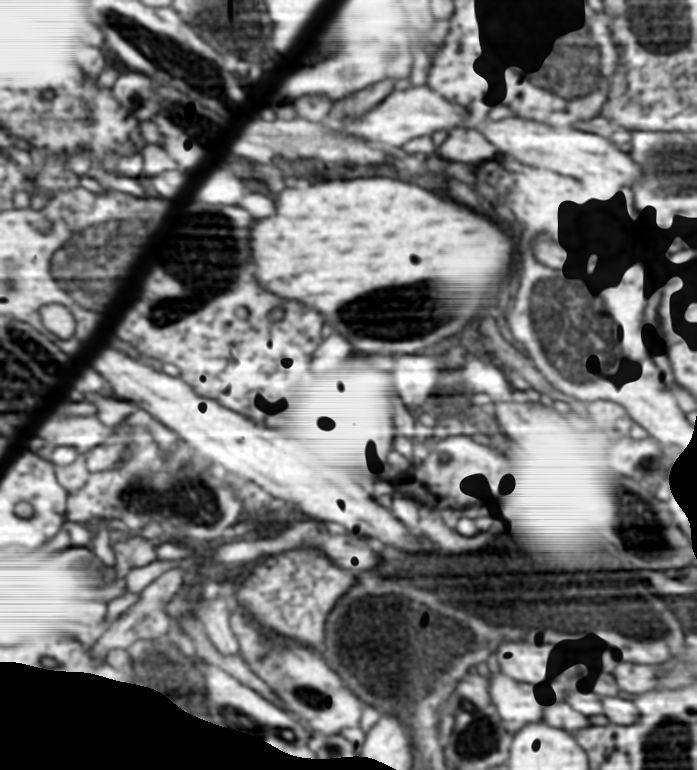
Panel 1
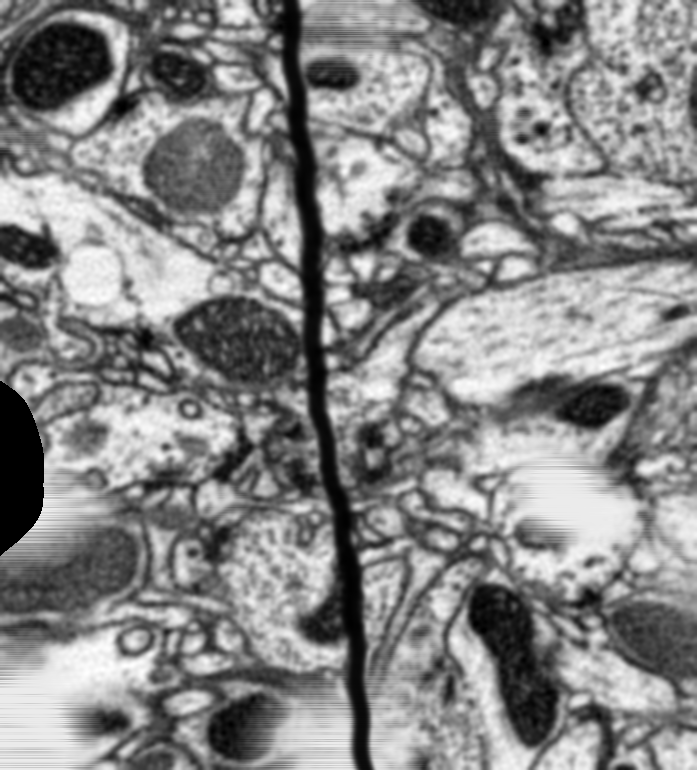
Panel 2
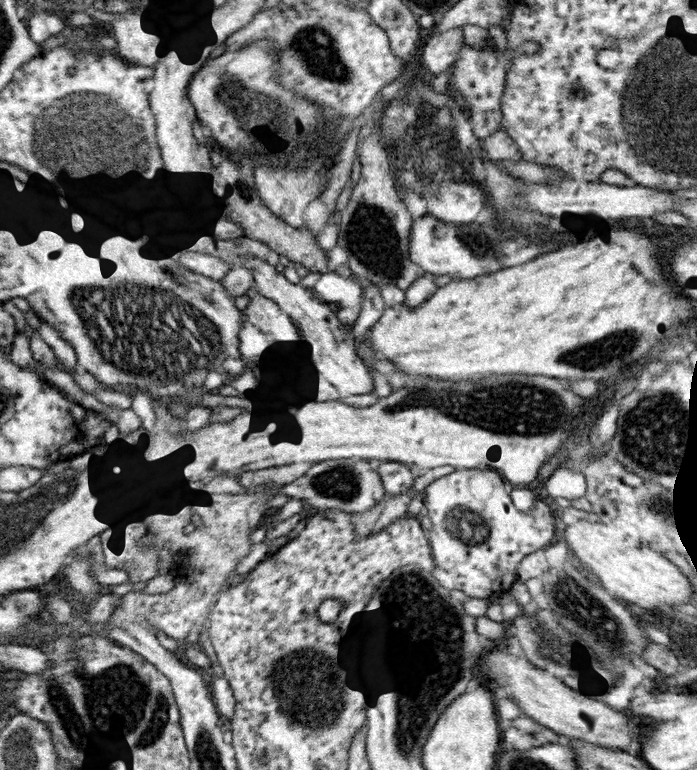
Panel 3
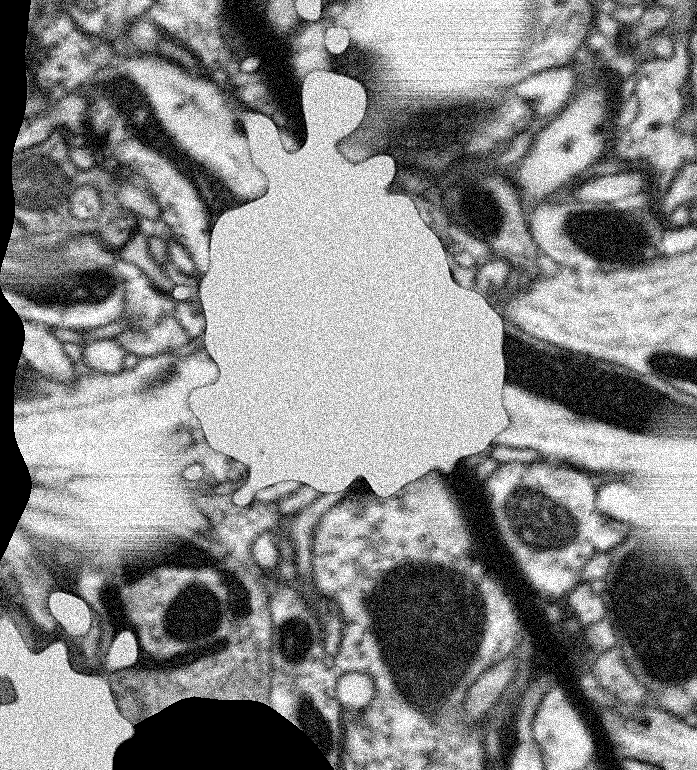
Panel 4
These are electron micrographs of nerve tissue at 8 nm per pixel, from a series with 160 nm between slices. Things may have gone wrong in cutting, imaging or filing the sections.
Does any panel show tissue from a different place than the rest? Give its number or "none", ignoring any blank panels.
none

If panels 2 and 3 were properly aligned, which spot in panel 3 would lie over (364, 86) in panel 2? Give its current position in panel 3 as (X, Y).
(317, 59)

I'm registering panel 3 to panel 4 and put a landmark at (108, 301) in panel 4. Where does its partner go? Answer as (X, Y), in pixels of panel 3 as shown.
(5, 424)

